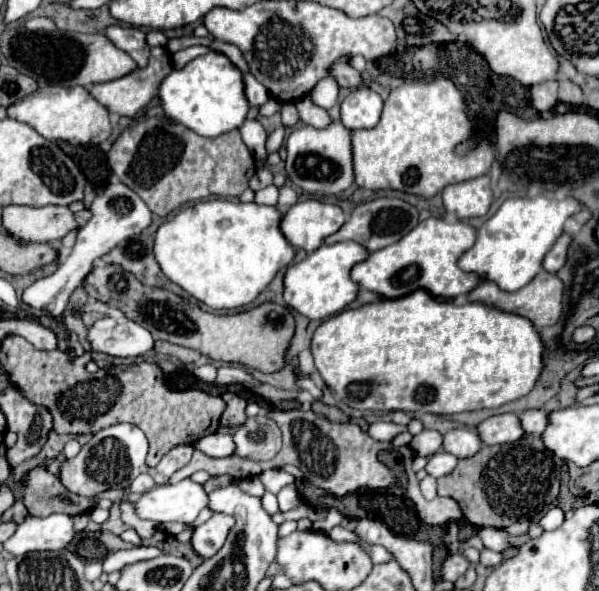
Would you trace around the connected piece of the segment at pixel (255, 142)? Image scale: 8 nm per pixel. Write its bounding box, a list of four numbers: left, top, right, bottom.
[241,120,267,164]

